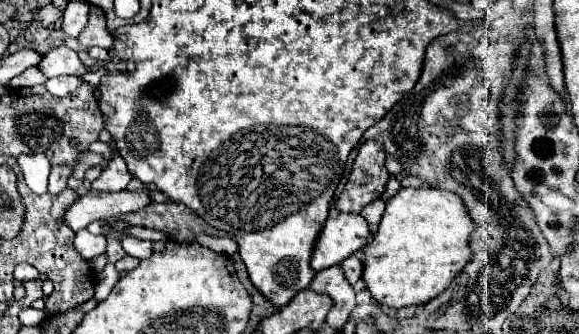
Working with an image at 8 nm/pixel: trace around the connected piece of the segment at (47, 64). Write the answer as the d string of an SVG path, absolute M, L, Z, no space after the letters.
M60 45L50 49L42 61L38 63L38 69L46 75L46 77L58 77L58 75L76 75L82 77L88 69L86 65L78 59L76 51Z

